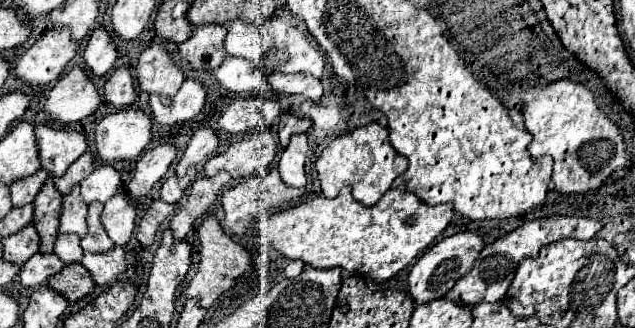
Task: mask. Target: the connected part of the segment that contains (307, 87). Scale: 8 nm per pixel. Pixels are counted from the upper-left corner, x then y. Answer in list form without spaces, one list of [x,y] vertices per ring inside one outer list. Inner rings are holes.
[[[272,74],[268,76],[272,90],[277,94],[300,94],[318,103],[324,89],[320,79],[310,74]]]

